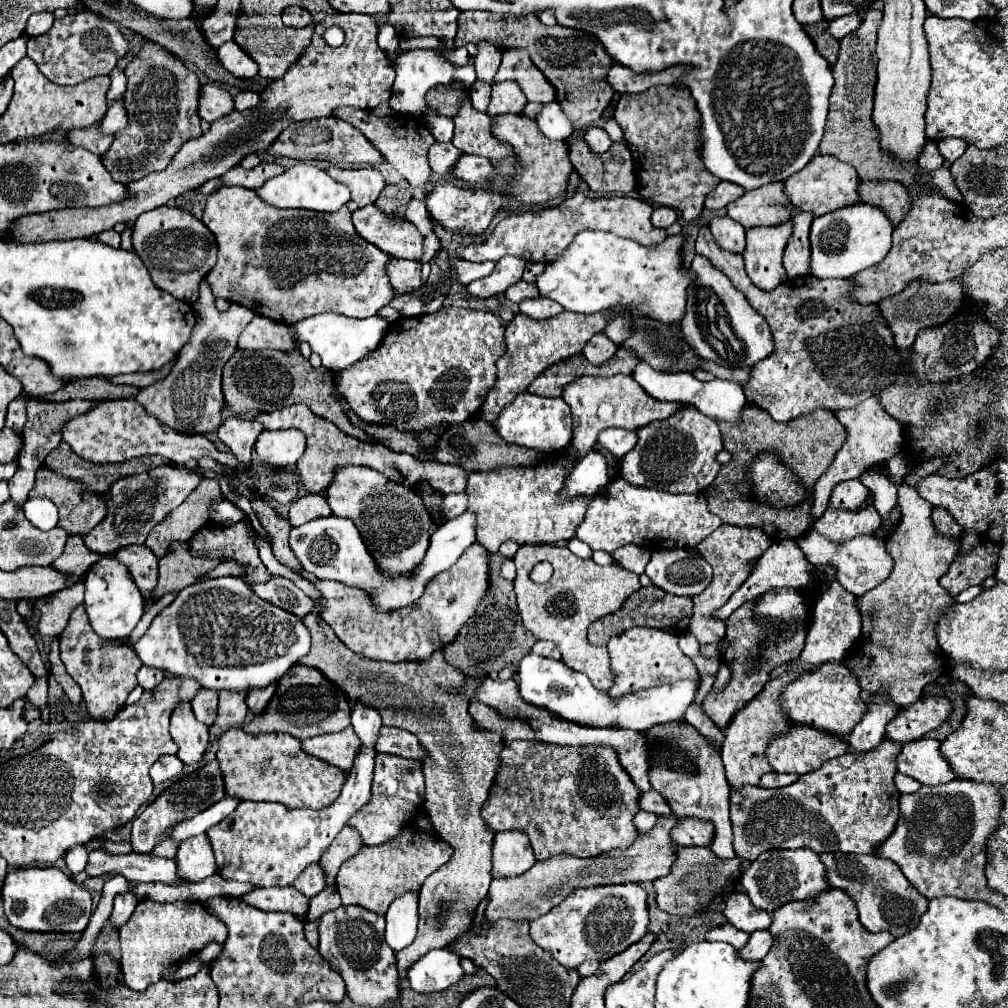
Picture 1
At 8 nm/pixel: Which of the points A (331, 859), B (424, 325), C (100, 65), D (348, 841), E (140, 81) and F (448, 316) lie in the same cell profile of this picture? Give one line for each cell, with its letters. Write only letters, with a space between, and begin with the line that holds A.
A D
B F
C
E

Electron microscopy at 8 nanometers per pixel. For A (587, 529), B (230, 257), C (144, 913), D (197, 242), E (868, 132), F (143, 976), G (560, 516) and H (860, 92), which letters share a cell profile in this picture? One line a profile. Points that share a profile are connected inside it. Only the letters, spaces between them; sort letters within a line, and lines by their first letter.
A
B
C F
D
E H
G

